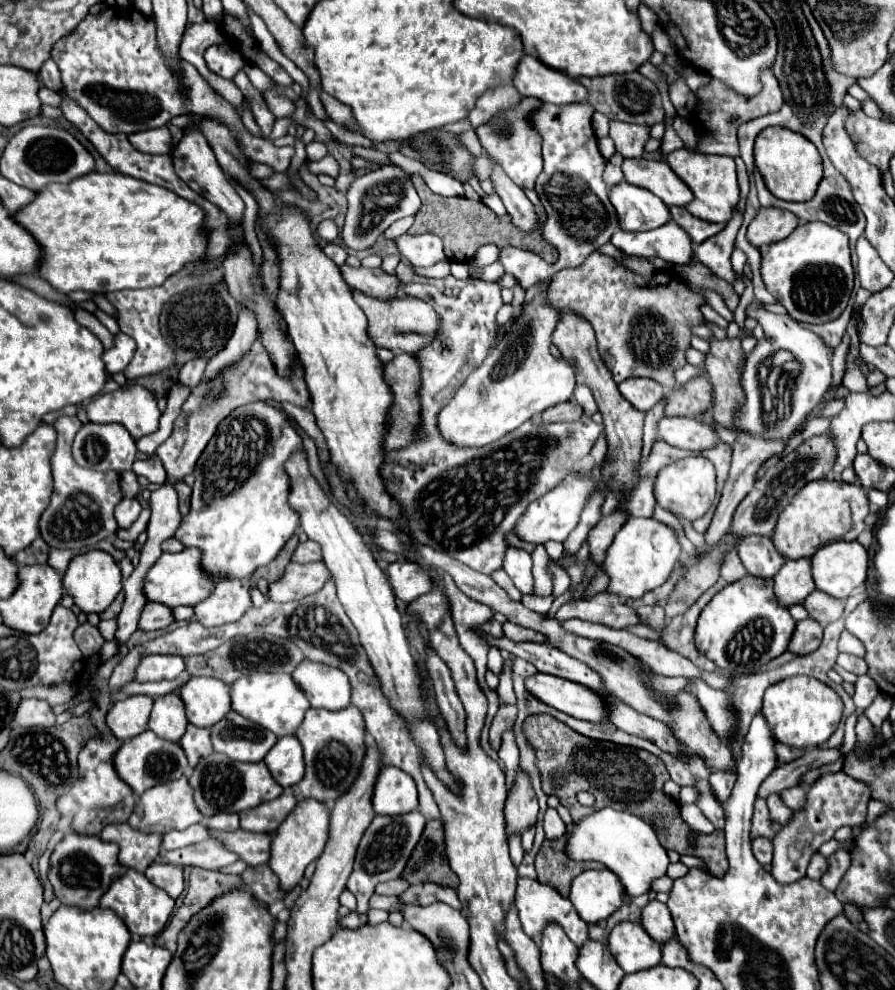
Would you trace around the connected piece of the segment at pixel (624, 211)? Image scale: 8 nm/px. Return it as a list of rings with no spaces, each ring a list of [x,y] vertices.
[[[626,181],[610,187],[610,201],[616,207],[624,231],[648,231],[670,219],[668,207],[658,197],[652,197],[646,189],[628,185]]]

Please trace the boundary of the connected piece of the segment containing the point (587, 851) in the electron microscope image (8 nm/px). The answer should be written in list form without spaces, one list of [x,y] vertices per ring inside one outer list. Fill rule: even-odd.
[[[612,807],[600,809],[590,817],[584,817],[580,823],[568,829],[570,839],[566,845],[566,853],[576,861],[600,861],[614,875],[618,875],[630,897],[644,895],[652,889],[652,883],[666,875],[670,859],[666,849],[660,845],[654,829],[644,823],[640,817],[628,811],[616,811]]]

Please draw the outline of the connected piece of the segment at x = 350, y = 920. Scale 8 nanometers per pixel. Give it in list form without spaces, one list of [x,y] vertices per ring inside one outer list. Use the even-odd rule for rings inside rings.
[[[352,911],[348,917],[340,919],[340,927],[348,927],[348,929],[356,929],[360,925],[364,925],[368,921],[368,915],[366,913],[356,913]]]

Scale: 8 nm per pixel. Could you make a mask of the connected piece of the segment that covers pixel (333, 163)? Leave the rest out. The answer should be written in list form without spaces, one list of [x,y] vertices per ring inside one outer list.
[[[328,155],[320,161],[309,161],[307,164],[307,169],[312,174],[318,175],[320,173],[326,173],[336,178],[339,173],[339,164],[332,156],[329,157]]]

